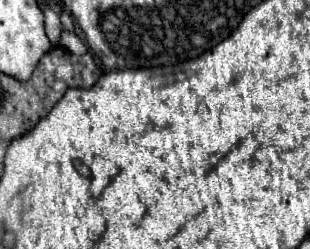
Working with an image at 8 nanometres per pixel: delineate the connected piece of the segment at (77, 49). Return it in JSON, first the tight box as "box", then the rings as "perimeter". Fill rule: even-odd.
{"box":[60,32,88,54],"perimeter":[[[62,32],[60,46],[64,46],[66,50],[70,50],[72,54],[86,54],[88,52],[86,46],[84,46],[84,42],[74,32]]]}

